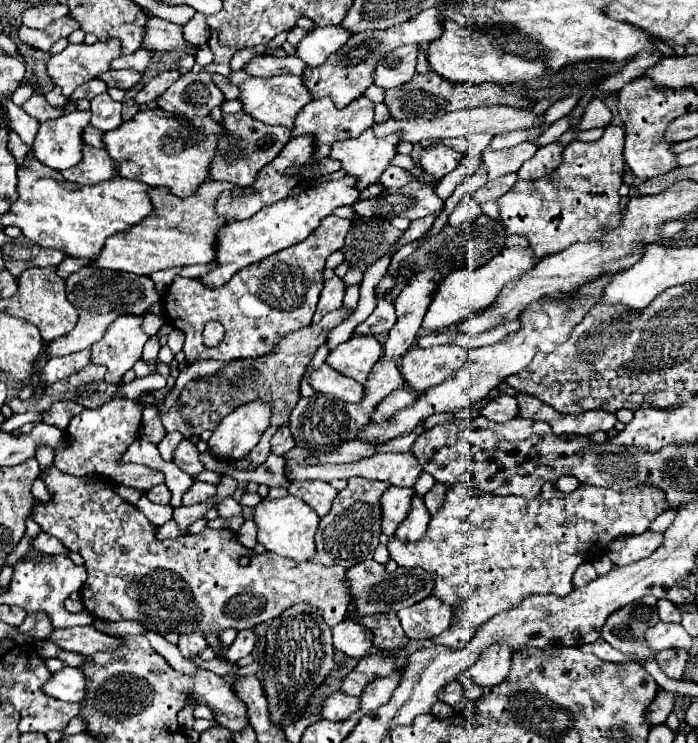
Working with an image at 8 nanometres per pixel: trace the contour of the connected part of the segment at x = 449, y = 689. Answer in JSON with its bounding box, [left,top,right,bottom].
[439,680,463,706]

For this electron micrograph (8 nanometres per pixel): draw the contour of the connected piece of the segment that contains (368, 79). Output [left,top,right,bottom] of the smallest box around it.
[303,4,445,108]

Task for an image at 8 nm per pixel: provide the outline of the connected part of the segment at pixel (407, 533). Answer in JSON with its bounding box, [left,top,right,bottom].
[395,494,429,542]

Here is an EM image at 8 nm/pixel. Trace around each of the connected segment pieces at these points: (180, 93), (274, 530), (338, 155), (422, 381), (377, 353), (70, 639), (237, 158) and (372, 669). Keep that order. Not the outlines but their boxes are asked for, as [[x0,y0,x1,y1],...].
[[157,72,223,120],[253,494,319,562],[329,130,399,190],[401,346,467,390],[327,336,381,384],[49,626,119,656],[211,114,289,186],[341,654,397,696]]

